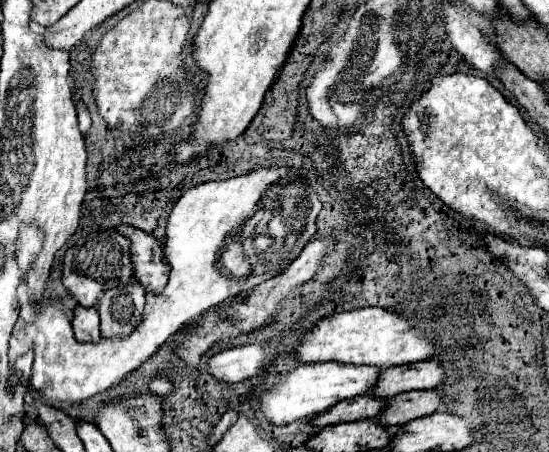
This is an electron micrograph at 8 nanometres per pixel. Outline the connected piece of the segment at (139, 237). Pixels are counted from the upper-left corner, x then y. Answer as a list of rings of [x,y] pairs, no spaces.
[[[121,225],[117,231],[131,239],[133,245],[133,263],[137,265],[137,279],[141,285],[151,289],[151,293],[161,293],[169,281],[169,265],[163,259],[163,243],[153,235],[133,229],[131,225]]]

